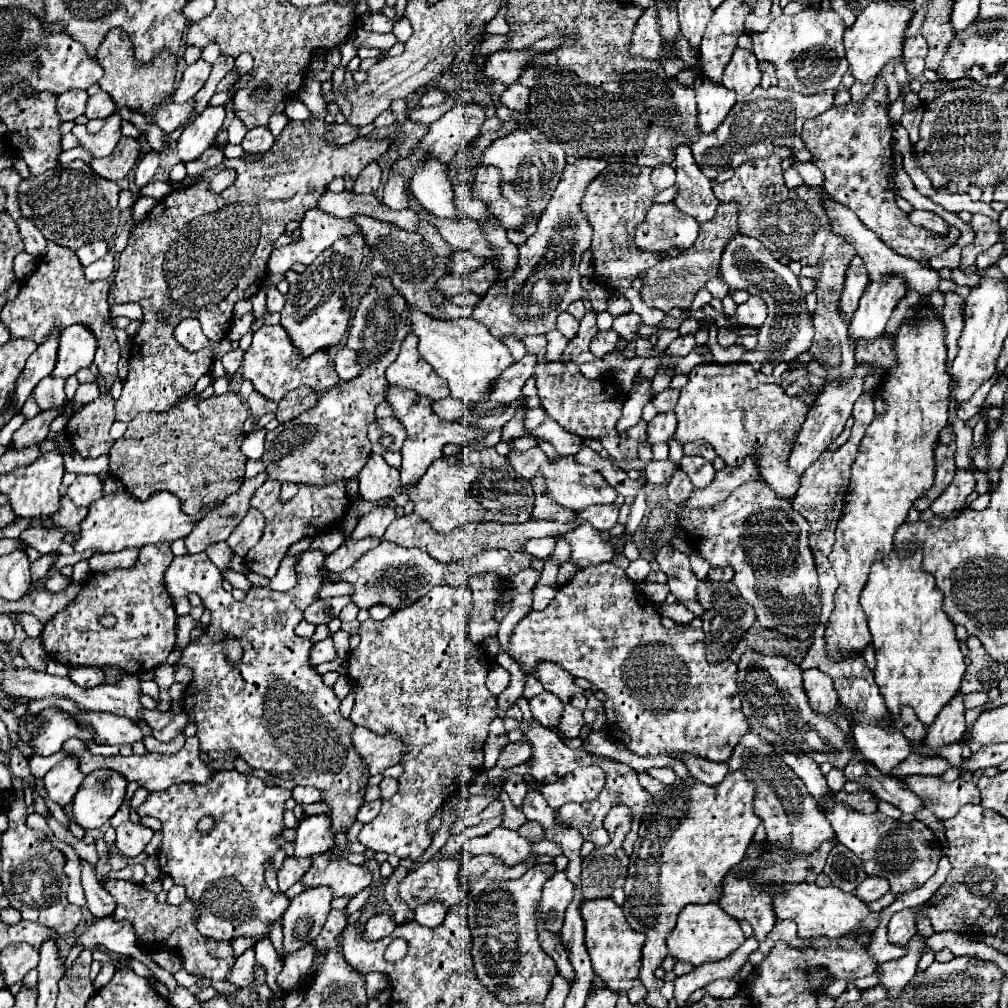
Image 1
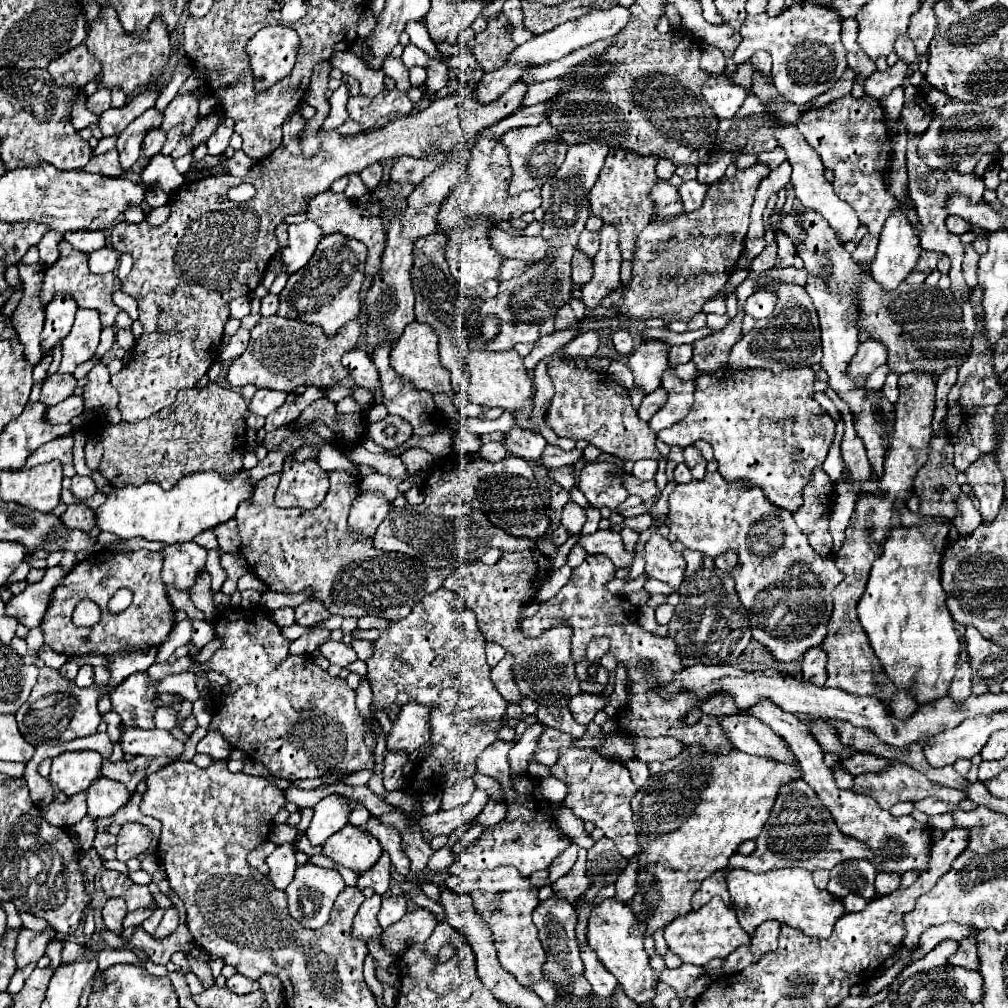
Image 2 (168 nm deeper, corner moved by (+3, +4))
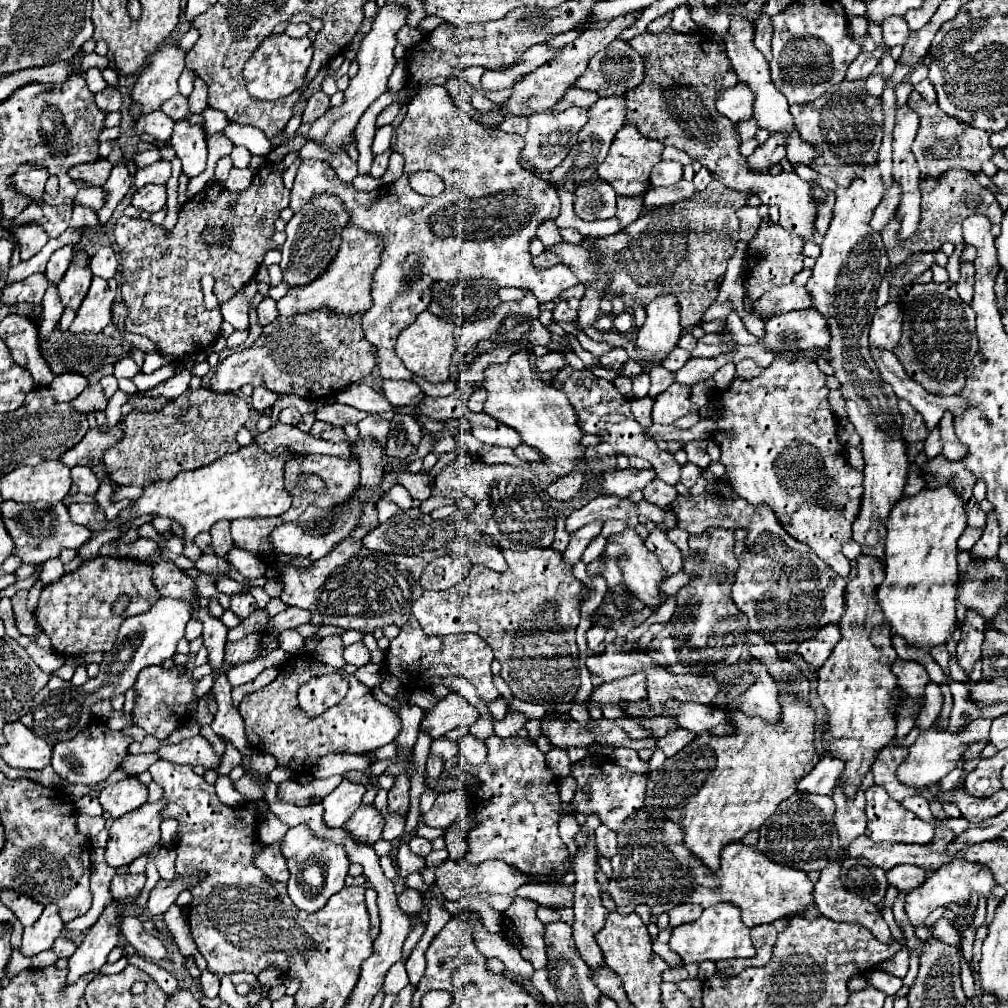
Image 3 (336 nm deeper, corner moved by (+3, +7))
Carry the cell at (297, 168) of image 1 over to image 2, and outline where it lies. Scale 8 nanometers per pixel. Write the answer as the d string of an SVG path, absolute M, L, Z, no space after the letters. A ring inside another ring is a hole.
M514 82L502 96L498 96L494 102L488 102L486 106L480 106L478 102L474 102L474 98L458 98L458 96L438 98L428 108L416 114L396 118L388 122L384 128L360 132L354 136L342 136L338 134L338 130L320 128L316 132L320 150L310 158L302 154L302 136L304 136L306 118L294 112L284 120L282 144L274 150L274 154L256 162L252 170L242 178L244 182L250 182L256 188L256 194L250 202L244 202L244 204L230 202L226 196L228 190L220 190L220 186L230 188L232 176L214 174L194 182L186 182L180 186L180 190L170 194L168 196L170 216L164 224L154 226L148 220L142 220L138 224L132 224L132 222L116 224L112 228L112 238L110 238L114 250L128 252L134 258L134 266L130 274L120 282L120 290L130 294L138 302L140 322L144 326L140 340L136 340L130 352L128 364L110 378L110 384L120 394L118 410L122 414L122 420L138 422L148 418L150 414L156 414L158 410L170 406L180 390L196 386L198 380L208 372L208 368L216 362L218 350L222 346L224 324L230 318L230 308L228 308L230 300L256 290L256 286L266 274L266 266L270 258L278 250L274 228L286 216L302 214L308 206L308 200L328 190L334 180L342 176L350 176L350 174L360 174L366 166L374 162L384 162L386 158L394 158L394 156L416 158L418 154L422 154L422 150L426 150L426 146L430 146L430 142L434 142L434 138L442 138L442 146L446 146L446 150L450 150L454 142L466 142L466 138L472 138L472 134L478 134L478 130L518 110L524 92L526 92L526 84Z

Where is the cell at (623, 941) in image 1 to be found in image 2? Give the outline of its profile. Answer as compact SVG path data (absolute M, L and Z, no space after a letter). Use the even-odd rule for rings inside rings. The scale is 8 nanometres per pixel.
M604 898L590 912L586 936L588 946L596 952L598 960L606 966L608 972L612 972L620 980L620 986L626 996L632 998L636 1004L652 1002L658 984L658 974L648 964L648 956L642 946L644 930L636 922L634 914L630 914L630 908L624 902L618 902L618 898Z

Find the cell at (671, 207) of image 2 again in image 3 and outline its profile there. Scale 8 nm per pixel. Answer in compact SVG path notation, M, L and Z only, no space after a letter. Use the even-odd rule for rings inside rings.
M660 161L650 173L650 185L652 187L676 185L682 179L682 173L684 173L684 165L676 161Z

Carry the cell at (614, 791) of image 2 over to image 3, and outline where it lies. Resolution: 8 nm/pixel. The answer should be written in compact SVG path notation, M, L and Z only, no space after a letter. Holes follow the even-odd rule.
M586 757L584 761L572 765L572 777L578 783L578 791L576 791L576 797L574 797L574 807L584 815L596 813L602 819L602 823L608 825L614 831L618 831L618 827L624 823L624 819L628 815L632 815L634 811L638 811L644 803L648 777L632 773L632 771L628 771L628 769L616 765L616 763L610 763L610 761L598 759L598 757ZM584 783L590 783L590 787L592 787L590 795L580 791L580 787Z

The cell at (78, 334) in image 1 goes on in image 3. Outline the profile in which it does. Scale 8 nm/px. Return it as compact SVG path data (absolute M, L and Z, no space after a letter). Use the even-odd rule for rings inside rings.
M92 279L90 291L84 297L76 319L70 325L70 331L74 333L100 333L112 319L112 303L116 297L116 281L114 279Z

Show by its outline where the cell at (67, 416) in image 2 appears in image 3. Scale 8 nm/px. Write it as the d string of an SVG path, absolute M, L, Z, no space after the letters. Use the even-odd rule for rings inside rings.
M96 383L96 385L86 387L86 389L80 393L80 397L72 401L72 405L74 405L78 411L90 413L90 411L106 411L108 401L110 401L110 399L102 393L102 385Z

